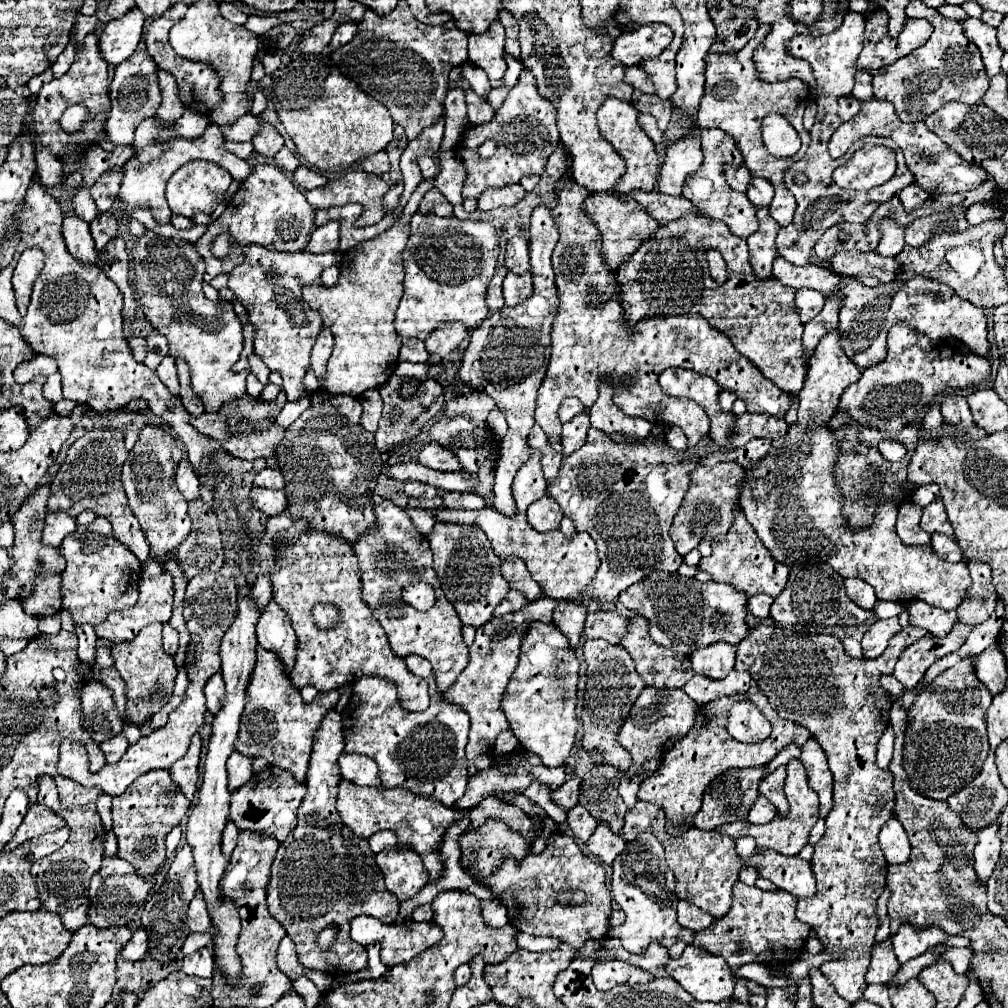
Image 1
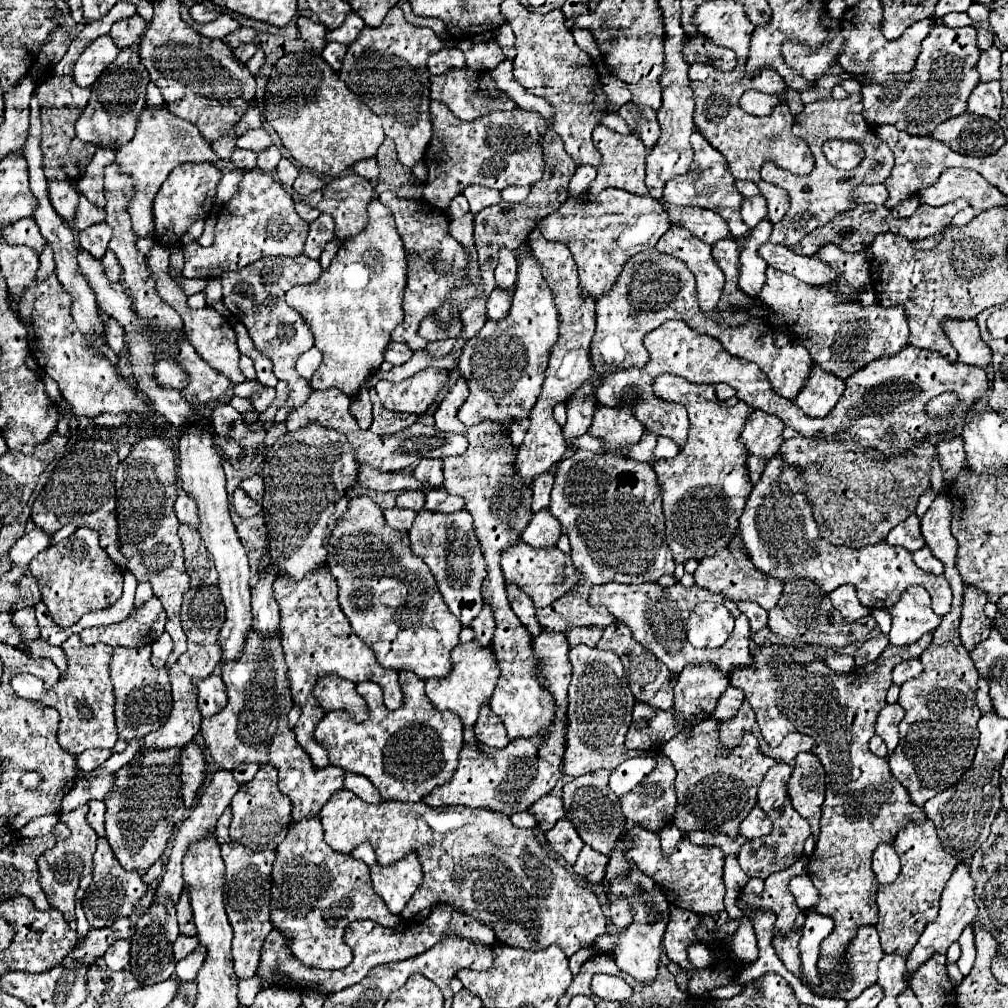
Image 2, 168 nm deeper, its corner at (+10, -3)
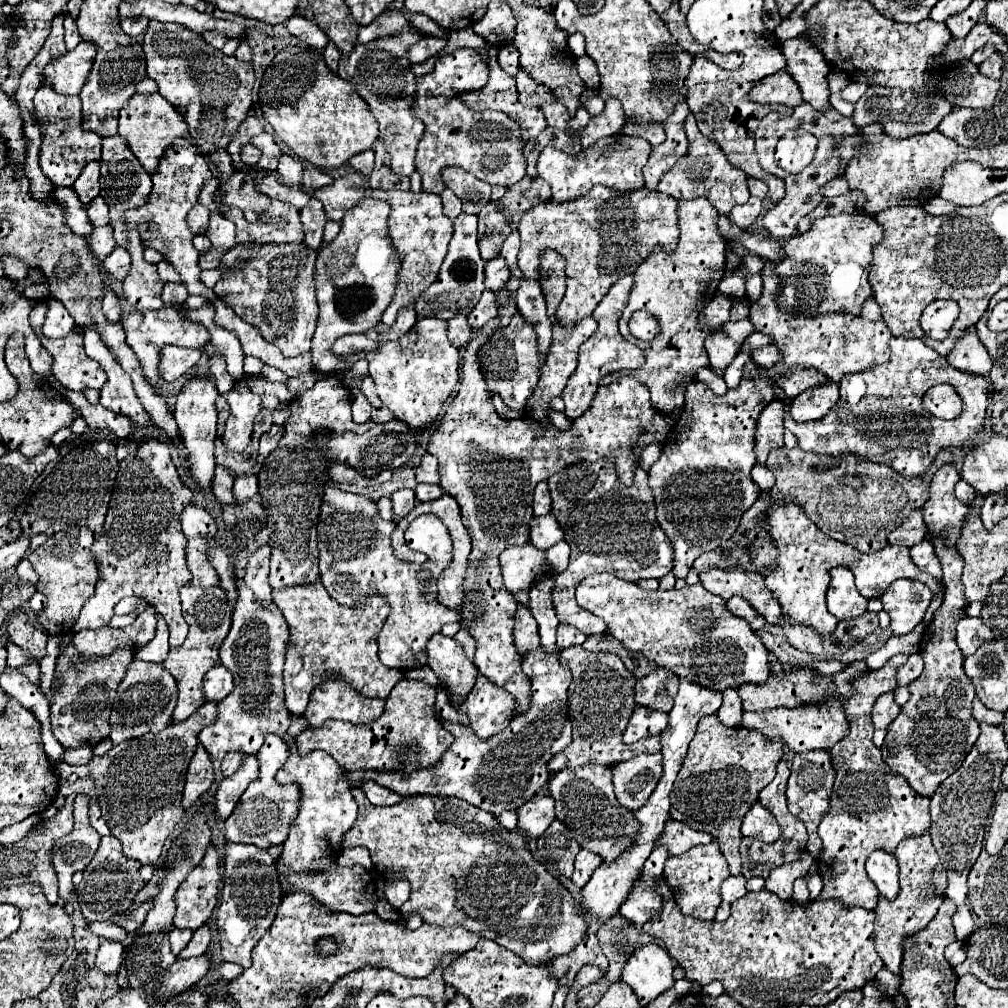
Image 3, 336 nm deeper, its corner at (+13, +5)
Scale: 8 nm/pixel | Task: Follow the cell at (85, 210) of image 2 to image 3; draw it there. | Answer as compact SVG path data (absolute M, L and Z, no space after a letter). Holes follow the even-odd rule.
M97 197L89 207L87 207L87 213L89 213L89 219L91 223L97 227L97 225L109 225L109 215L107 215L107 203Z

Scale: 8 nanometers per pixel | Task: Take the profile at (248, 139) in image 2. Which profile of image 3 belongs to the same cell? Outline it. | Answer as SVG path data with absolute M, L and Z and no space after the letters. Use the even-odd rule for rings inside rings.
M261 133L261 135L253 137L251 143L253 143L255 147L259 147L259 149L263 151L263 155L279 155L279 153L281 153L281 149L277 147L275 139L273 139L269 133Z

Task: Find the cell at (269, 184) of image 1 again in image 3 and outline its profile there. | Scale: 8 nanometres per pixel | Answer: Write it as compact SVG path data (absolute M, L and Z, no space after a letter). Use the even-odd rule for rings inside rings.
M277 199L257 223L245 221L241 209L237 207L231 207L225 219L233 221L237 227L237 243L303 243L305 233L299 219L299 209Z

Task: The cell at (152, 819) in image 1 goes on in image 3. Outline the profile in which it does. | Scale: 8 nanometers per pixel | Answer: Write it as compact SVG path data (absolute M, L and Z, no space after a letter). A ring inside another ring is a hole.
M207 701L195 715L181 723L171 723L157 735L147 733L139 739L123 741L103 757L93 757L87 765L58 763L55 773L62 780L67 780L72 773L77 773L79 777L91 777L95 781L103 819L107 821L113 837L121 841L123 855L139 861L141 865L157 865L167 837L175 831L185 815L181 807L181 795L189 761L195 755L197 735L215 719L217 703Z

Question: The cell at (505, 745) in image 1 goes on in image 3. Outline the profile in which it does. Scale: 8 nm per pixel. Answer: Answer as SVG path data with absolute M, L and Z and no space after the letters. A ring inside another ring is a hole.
M479 673L473 689L457 711L469 717L469 727L481 739L487 739L509 725L515 711L515 699L495 683L491 689L491 681ZM489 695L493 695L493 699Z

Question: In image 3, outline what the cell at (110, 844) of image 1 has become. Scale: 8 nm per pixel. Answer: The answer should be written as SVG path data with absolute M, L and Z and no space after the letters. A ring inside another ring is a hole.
M113 835L103 837L95 857L83 871L83 881L77 885L77 899L85 921L107 921L113 915L123 913L131 905L131 899L137 895L137 891L145 885L139 869L141 865L135 859L127 859L121 853L121 843Z

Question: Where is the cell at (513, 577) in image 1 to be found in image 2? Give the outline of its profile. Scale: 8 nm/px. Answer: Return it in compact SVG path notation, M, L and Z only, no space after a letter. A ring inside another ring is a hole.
M506 583L506 591L508 591L508 601L510 601L516 617L518 617L518 619L522 621L522 625L532 633L532 637L536 637L536 635L542 631L542 627L540 627L538 621L536 621L536 615L534 615L536 609L534 609L532 599L530 599L528 595L524 595L524 593L520 591L520 587L514 585L514 583Z

